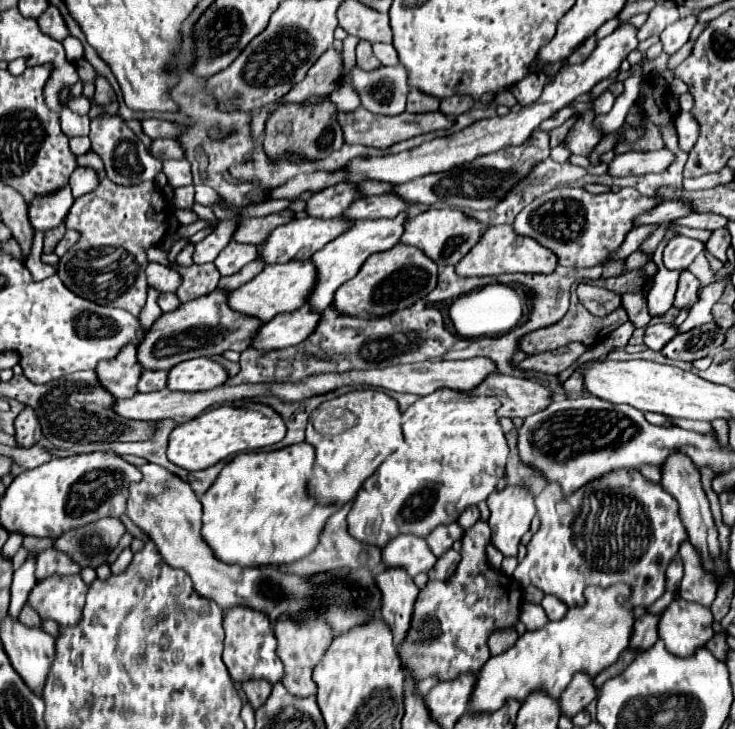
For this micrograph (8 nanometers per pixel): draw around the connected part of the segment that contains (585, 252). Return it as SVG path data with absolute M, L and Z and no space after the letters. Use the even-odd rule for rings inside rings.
M559 187L533 199L517 217L517 235L527 235L551 249L563 267L593 267L603 265L611 251L615 251L625 235L633 229L633 219L653 207L653 199L639 191L625 187L601 195L591 195L577 187Z

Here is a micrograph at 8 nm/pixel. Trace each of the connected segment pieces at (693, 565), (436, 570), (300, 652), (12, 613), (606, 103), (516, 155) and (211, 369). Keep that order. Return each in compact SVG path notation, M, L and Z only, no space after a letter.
M688 540L679 547L679 557L685 565L685 577L681 581L679 595L687 601L697 601L705 607L711 607L711 603L717 595L715 577L703 569L697 549Z
M449 549L441 559L437 559L437 563L433 565L433 569L427 573L429 579L431 581L435 581L435 579L447 581L455 573L459 561L461 561L461 555L457 551L453 551L453 549Z
M307 611L307 615L303 617L301 623L295 623L291 619L281 619L281 623L273 625L273 631L275 631L275 639L277 639L277 655L279 655L279 659L285 665L283 685L287 687L287 691L291 695L297 695L297 697L315 695L317 693L317 685L311 679L311 671L321 661L323 653L327 651L327 647L333 641L329 625L321 623L317 619L315 611Z
M31 551L27 561L13 573L13 583L11 583L11 605L9 605L9 617L17 619L21 607L25 605L31 589L35 587L35 557L37 551Z
M604 91L593 102L593 111L595 114L607 114L613 107L616 97L609 91Z
M533 131L533 135L527 139L527 143L519 147L505 147L501 151L477 157L471 163L465 163L461 167L455 167L453 171L433 173L425 175L401 185L395 185L391 189L393 195L411 201L411 203L445 203L449 207L471 207L471 209L489 209L493 203L501 201L501 195L505 195L515 183L519 183L535 163L549 157L549 133L547 131Z
M191 359L169 371L167 387L171 391L207 391L229 379L227 369L213 359Z

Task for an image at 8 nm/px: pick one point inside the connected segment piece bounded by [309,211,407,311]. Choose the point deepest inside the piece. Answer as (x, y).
(340, 259)

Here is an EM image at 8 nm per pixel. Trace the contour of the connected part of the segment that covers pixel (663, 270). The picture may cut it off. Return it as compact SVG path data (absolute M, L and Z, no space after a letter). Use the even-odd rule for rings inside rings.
M667 231L663 241L658 245L652 260L659 266L659 273L655 275L653 279L653 285L647 293L647 301L649 301L649 313L653 317L661 315L661 313L667 313L673 305L673 297L675 297L675 289L677 289L677 281L679 281L679 275L681 271L671 271L663 265L662 252L667 245L667 241L674 237L672 231Z

